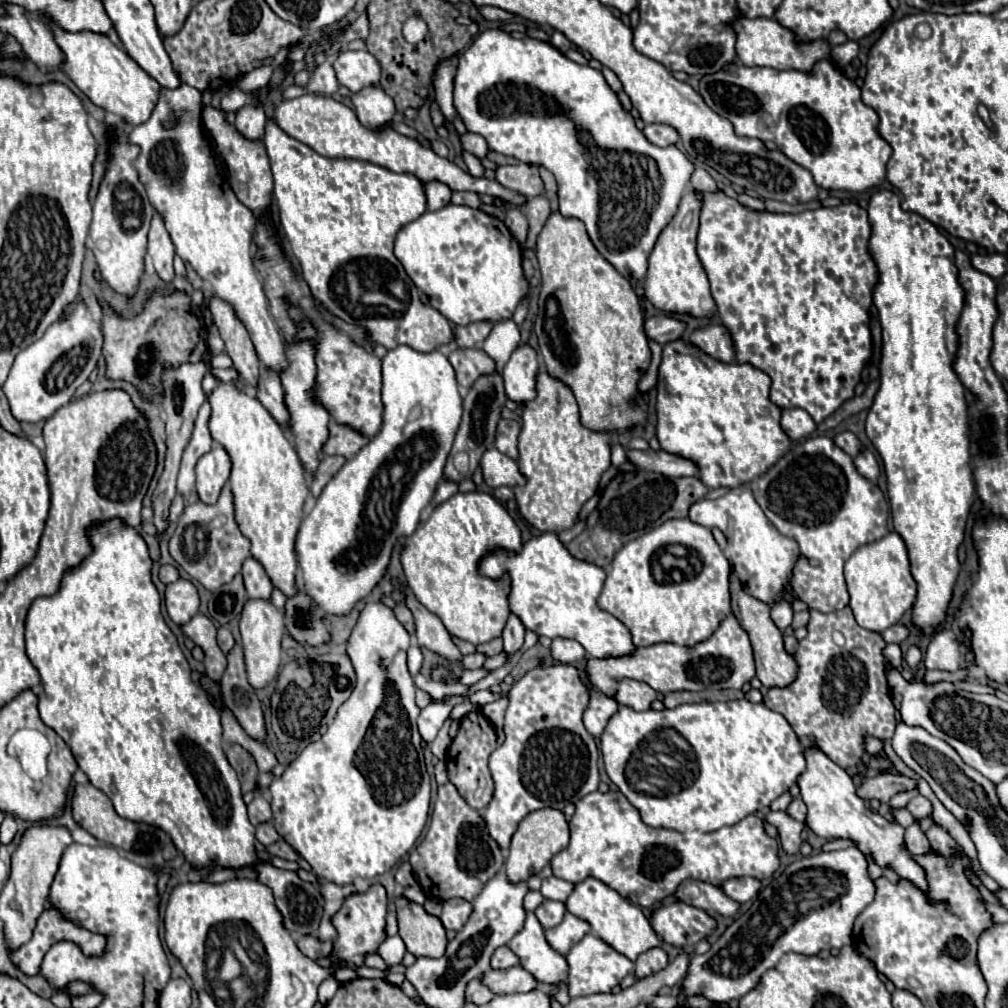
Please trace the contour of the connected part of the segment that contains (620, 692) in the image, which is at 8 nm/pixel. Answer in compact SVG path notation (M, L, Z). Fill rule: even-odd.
M622 679L618 683L614 699L620 705L632 707L634 711L644 711L644 709L650 709L650 703L656 699L656 691L652 687L648 687L646 683L642 683L642 681Z

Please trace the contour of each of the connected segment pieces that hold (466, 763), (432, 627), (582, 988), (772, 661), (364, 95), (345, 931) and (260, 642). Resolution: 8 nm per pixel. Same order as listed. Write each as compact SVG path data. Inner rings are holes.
M474 707L468 715L460 719L460 729L458 735L454 737L452 745L448 747L448 759L446 759L446 769L448 769L448 779L450 783L456 785L458 793L468 801L470 807L484 811L486 805L490 803L492 791L490 791L490 773L488 773L488 757L496 749L496 731L492 723L480 715L480 709ZM486 777L486 789L482 791L482 797L476 797L476 789L480 785L480 779Z
M406 593L404 603L414 615L416 637L418 637L420 647L426 647L438 655L448 657L448 659L462 659L462 655L460 655L458 647L452 643L444 623L434 613L430 613L412 593Z
M588 933L580 943L576 943L568 955L568 983L570 983L570 997L580 995L594 995L594 993L610 993L628 973L634 971L634 963L626 959L624 955L616 953L610 945L606 945L602 939Z
M734 575L730 577L730 591L732 591L732 613L738 617L740 625L748 631L752 647L754 647L756 677L768 689L772 689L772 687L784 689L786 685L790 685L790 681L794 681L794 677L798 677L798 663L794 661L794 655L788 653L786 647L784 647L782 631L774 625L774 621L770 617L770 605L766 605L764 601L758 601L756 597L742 591L740 579L734 577Z
M376 85L364 87L358 93L352 93L350 99L354 105L356 117L364 127L370 127L370 129L384 127L394 117L394 101L386 95L384 89Z
M372 883L366 891L362 893L358 891L346 897L346 901L342 903L342 909L334 913L334 917L330 919L336 929L330 961L334 963L344 961L346 967L350 967L352 971L358 971L364 965L366 955L378 953L380 943L386 939L386 911L388 911L388 897L386 897L386 889L380 883Z
M248 599L242 609L242 617L240 617L240 635L242 635L248 681L254 689L260 689L278 675L280 641L284 635L284 615L270 601Z

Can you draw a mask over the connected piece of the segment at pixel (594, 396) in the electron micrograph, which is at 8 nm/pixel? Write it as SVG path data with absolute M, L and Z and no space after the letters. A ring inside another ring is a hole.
M552 213L538 235L536 257L542 275L542 291L534 333L548 373L570 385L584 427L594 431L616 431L632 425L642 427L646 421L646 397L634 401L634 395L640 375L650 365L650 347L634 287L596 251L582 221L566 219L560 213Z

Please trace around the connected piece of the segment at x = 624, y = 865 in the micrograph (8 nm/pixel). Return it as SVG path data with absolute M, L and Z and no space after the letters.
M618 791L608 793L590 793L576 803L576 813L570 819L570 843L558 855L552 857L552 871L556 877L582 883L588 877L594 877L614 891L618 891L624 899L636 903L638 907L652 907L654 903L672 897L678 885L684 879L698 879L710 885L720 887L724 881L732 877L756 877L758 881L770 879L774 871L780 867L778 861L778 843L768 837L762 827L762 819L756 815L744 817L740 823L732 827L722 827L712 831L710 835L700 835L700 831L674 831L674 829L650 829L642 819L638 809Z

